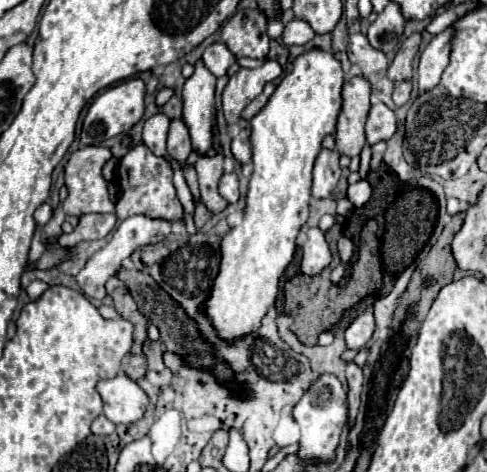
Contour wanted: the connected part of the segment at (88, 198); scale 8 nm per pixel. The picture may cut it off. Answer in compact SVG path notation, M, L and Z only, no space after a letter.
M82 146L70 156L66 164L68 198L62 202L62 210L68 216L84 216L90 212L114 212L114 204L108 196L106 180L102 178L102 166L110 156L112 152L108 148L98 148L98 146Z

